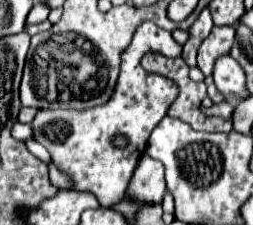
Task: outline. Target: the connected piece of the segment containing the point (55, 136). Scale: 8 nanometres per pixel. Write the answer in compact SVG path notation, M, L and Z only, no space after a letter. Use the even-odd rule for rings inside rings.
M145 21L137 27L133 41L123 51L121 73L109 103L93 109L41 109L37 111L31 127L33 139L41 143L57 167L73 177L75 187L81 191L91 191L103 207L111 207L121 201L125 195L127 183L133 175L133 169L141 155L145 153L147 139L153 127L167 115L169 105L177 97L177 85L161 75L147 73L141 67L141 57L147 53L159 53L165 57L181 57L183 45L179 45L173 35L151 21ZM115 135L127 135L129 145L117 149L111 145Z

